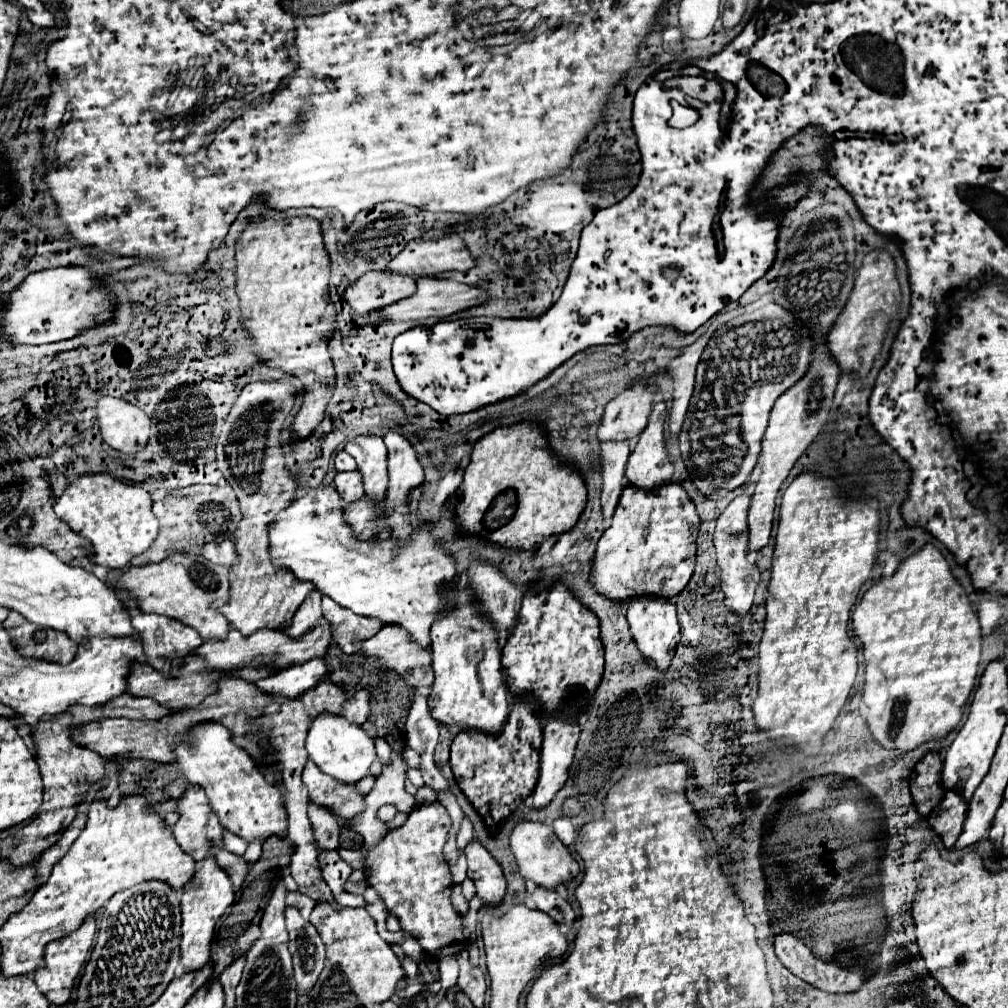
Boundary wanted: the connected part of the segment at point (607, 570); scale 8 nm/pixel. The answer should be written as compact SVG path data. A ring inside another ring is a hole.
M665 483L653 491L635 489L627 485L621 493L619 505L611 519L611 525L599 539L595 559L593 559L593 583L599 593L607 593L609 599L625 601L635 595L659 595L673 597L685 589L693 567L695 567L695 541L699 533L701 517L695 503L687 495L681 483Z

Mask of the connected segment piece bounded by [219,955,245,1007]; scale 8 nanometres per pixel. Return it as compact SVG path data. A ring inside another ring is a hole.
M237 957L229 967L223 969L223 973L219 975L219 983L223 985L225 989L225 1007L233 1007L235 1005L235 987L241 979L241 971L243 971L243 965L245 965L245 957Z

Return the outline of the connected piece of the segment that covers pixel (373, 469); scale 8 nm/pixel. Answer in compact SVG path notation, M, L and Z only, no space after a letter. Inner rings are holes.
M359 435L345 443L345 451L355 457L363 475L367 495L387 493L387 447L379 435Z

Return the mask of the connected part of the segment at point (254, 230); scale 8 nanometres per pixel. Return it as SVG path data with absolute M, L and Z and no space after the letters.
M285 217L285 219L261 219L261 221L249 219L247 229L237 239L237 271L235 273L237 273L237 295L241 299L241 321L253 337L253 351L259 357L259 361L281 367L283 371L293 373L293 375L305 375L307 367L315 367L315 363L319 363L319 359L323 359L323 355L329 355L327 341L333 333L333 321L337 315L335 305L329 299L329 269L331 269L331 259L329 259L329 251L327 251L325 243L323 243L321 223L317 219L313 219L313 217Z

